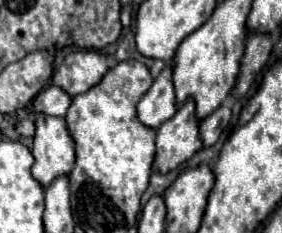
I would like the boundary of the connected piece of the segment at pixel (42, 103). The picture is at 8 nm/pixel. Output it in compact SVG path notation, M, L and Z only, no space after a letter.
M48 84L40 92L40 96L36 96L34 110L42 114L52 114L52 116L64 116L70 102L72 102L72 96L68 92L64 92L60 86Z

